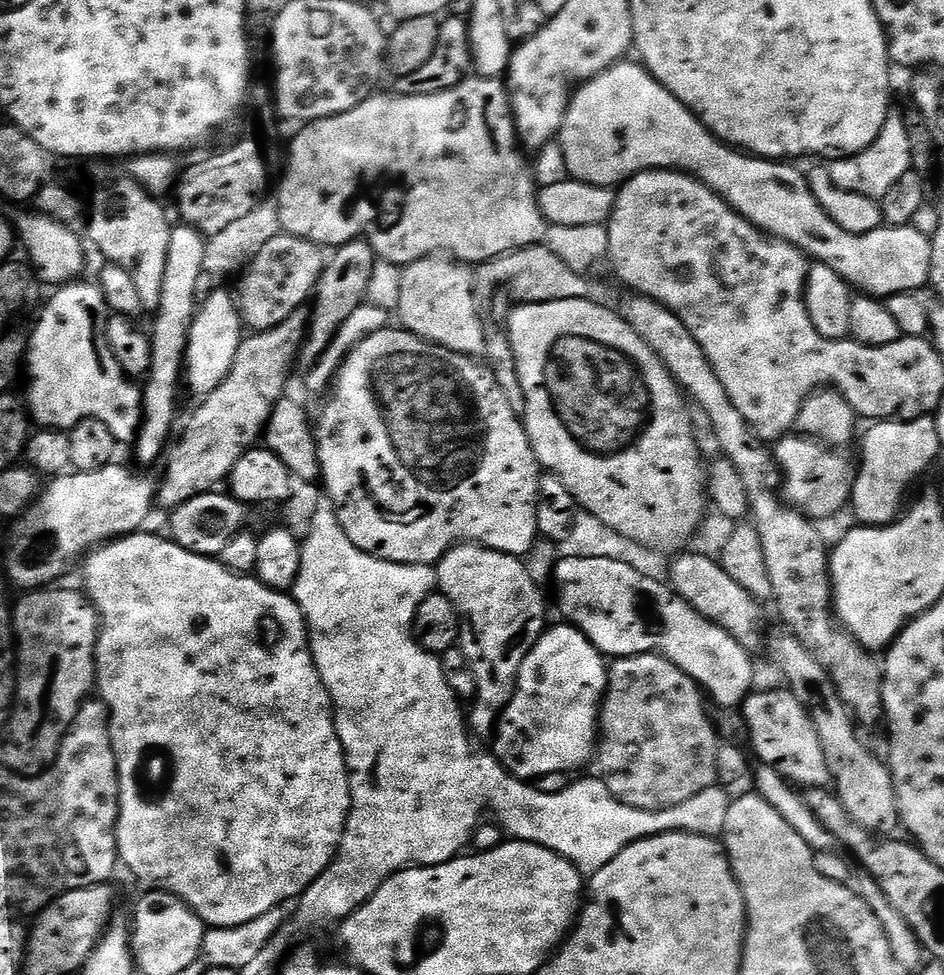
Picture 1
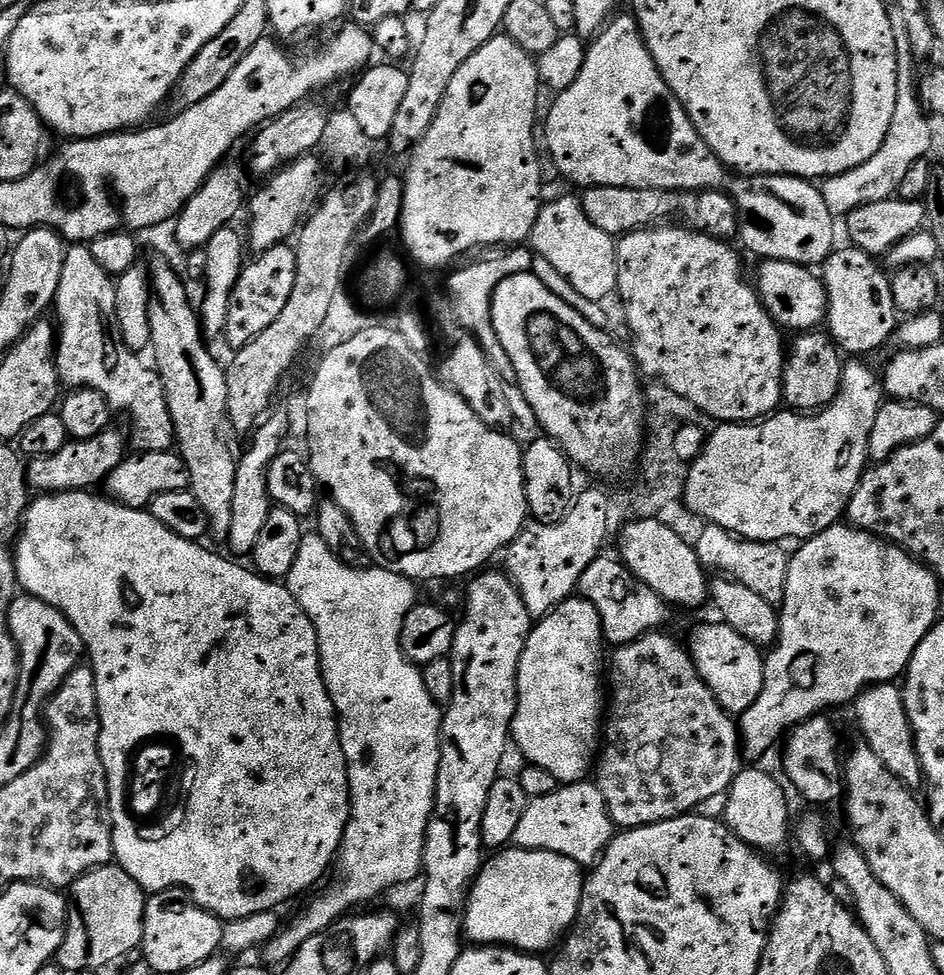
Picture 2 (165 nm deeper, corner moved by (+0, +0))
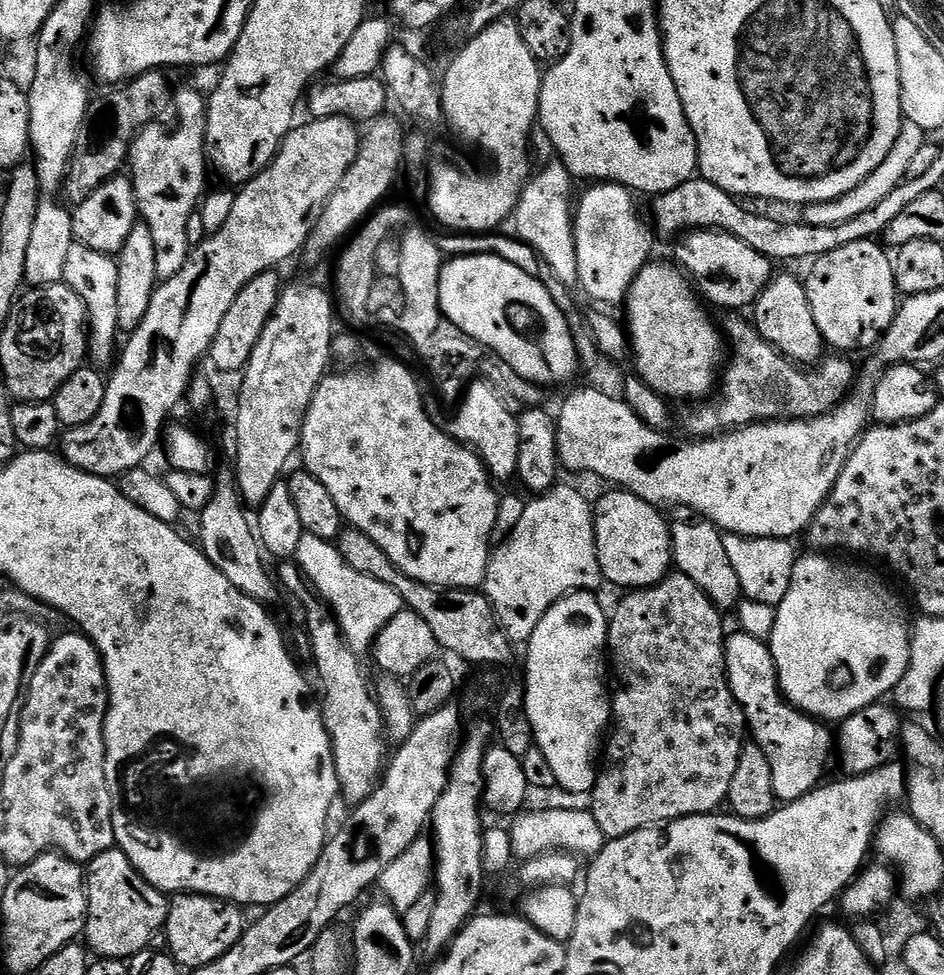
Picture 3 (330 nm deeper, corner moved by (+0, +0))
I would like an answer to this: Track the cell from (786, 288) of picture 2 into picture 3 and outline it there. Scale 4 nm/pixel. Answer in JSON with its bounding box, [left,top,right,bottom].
[675,230,773,310]

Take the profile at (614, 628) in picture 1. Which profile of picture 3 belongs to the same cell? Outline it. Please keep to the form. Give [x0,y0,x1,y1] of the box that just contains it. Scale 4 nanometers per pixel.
[724,630,834,804]

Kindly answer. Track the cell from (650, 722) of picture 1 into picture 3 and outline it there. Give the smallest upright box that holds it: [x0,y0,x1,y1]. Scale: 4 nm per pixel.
[590,571,746,840]

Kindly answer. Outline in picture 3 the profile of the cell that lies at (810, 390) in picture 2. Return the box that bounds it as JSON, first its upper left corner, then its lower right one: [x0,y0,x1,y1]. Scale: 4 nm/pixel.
[755,275,826,366]

